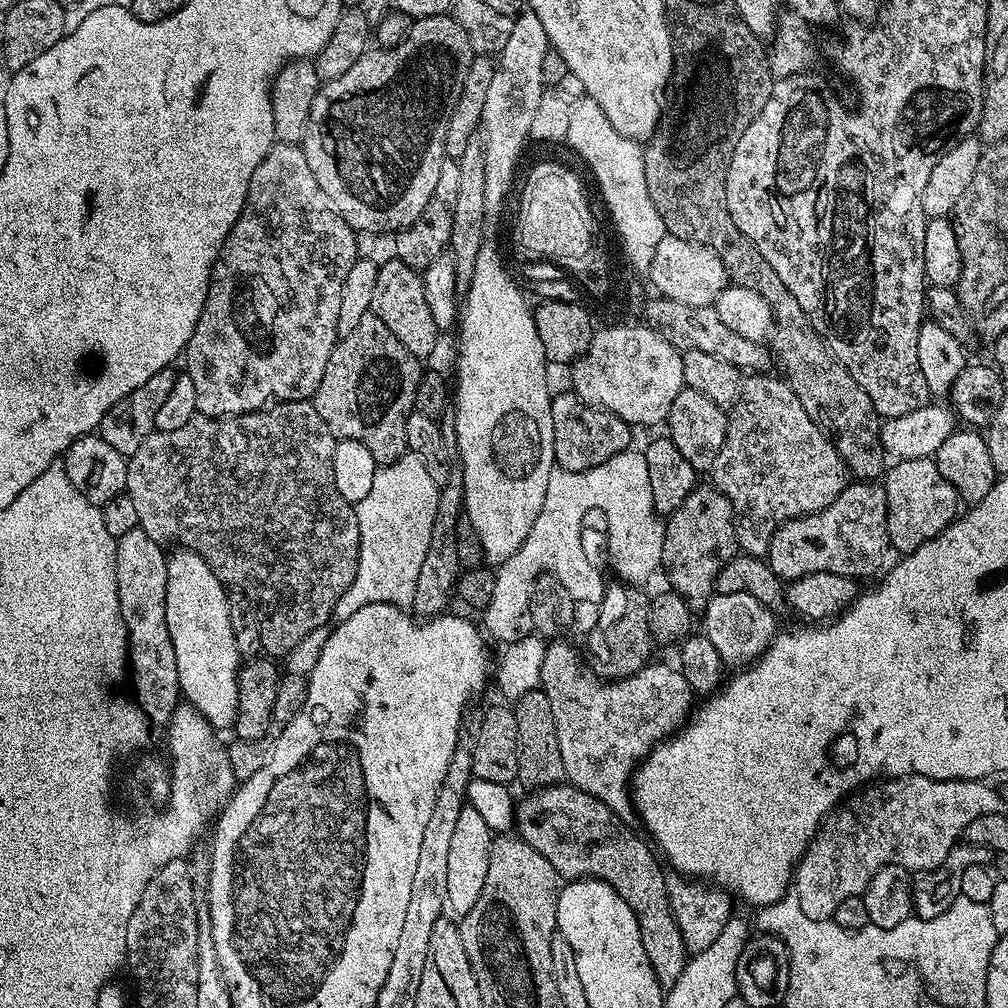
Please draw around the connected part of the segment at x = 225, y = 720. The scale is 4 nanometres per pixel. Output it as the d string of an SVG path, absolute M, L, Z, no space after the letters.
M180 548L168 556L166 566L166 630L170 630L170 642L174 642L174 662L178 662L178 682L181 697L191 704L200 717L213 729L231 729L238 714L238 674L242 657L234 646L234 630L230 630L230 606L226 586L206 566L198 554L188 548Z

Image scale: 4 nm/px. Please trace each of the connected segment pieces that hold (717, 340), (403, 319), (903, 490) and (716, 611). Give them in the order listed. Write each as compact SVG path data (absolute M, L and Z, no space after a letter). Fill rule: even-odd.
M652 298L645 303L642 316L648 319L645 321L659 332L662 338L666 338L675 348L680 349L681 353L686 350L702 350L706 354L714 354L714 358L722 358L722 362L730 362L730 366L752 374L767 373L771 369L768 367L774 364L773 353L763 343L755 344L742 338L742 334L734 334L730 326L720 321L715 307L698 306L686 310L679 302Z
M394 259L380 265L371 311L382 318L382 322L386 322L390 334L394 334L394 338L398 338L398 342L402 342L410 354L425 358L435 350L438 329L430 314L430 305L426 302L424 278L417 269L406 266L406 262Z
M935 459L901 460L887 469L883 481L888 503L888 542L897 553L918 550L930 538L941 536L957 519L958 497L954 486L938 474Z
M716 592L703 605L704 611L704 628L702 635L710 638L710 642L714 642L714 650L718 650L718 654L724 659L725 665L731 666L733 669L740 670L758 660L760 655L768 647L772 645L772 639L778 635L778 627L776 628L777 613L771 612L762 602L758 602L758 598L754 598L745 592Z

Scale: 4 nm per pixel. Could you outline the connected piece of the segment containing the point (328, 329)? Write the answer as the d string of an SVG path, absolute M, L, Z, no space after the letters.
M275 143L262 158L258 170L250 178L250 186L246 194L246 202L238 222L234 222L234 230L226 238L222 250L212 267L206 302L202 306L202 314L198 318L198 326L194 326L194 334L190 334L190 342L182 353L182 364L186 367L186 375L194 382L196 410L202 416L244 416L247 412L259 412L273 402L281 400L312 400L318 390L318 382L322 382L322 374L326 374L326 362L330 362L330 354L336 348L338 326L338 309L342 307L342 282L346 282L346 274L350 274L350 266L357 260L356 233L345 222L340 213L332 207L332 203L322 194L322 186L318 186L318 178L310 174L310 166L306 162L303 147L298 144Z

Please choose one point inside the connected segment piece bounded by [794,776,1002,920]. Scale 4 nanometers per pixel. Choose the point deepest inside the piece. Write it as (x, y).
(914, 822)

